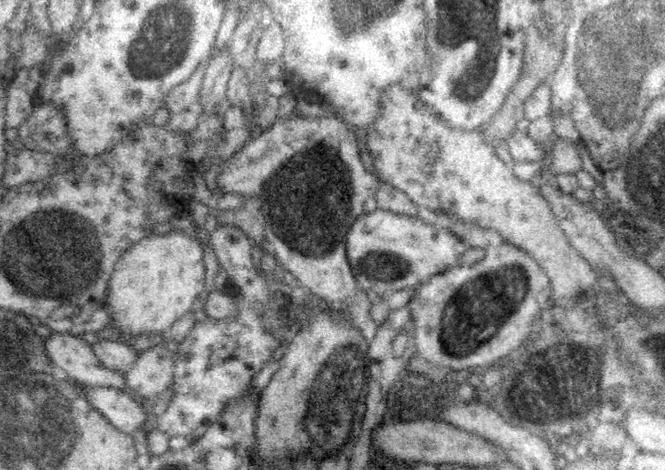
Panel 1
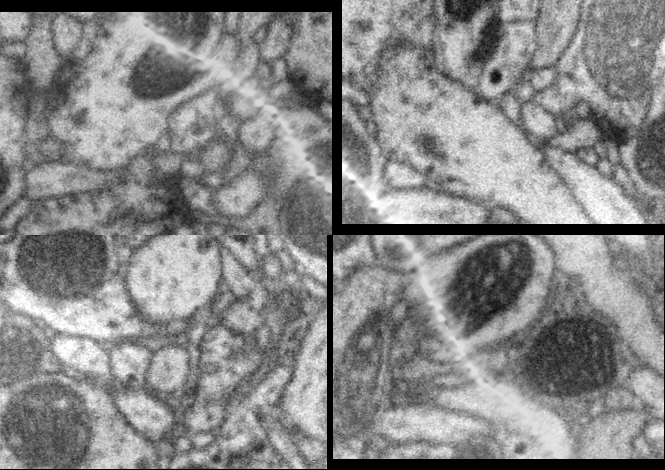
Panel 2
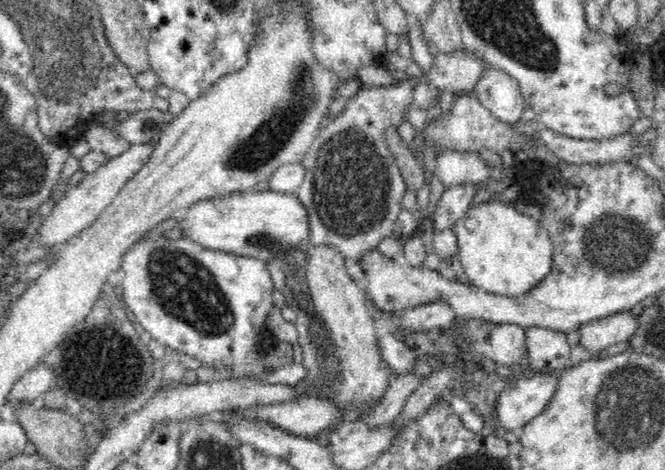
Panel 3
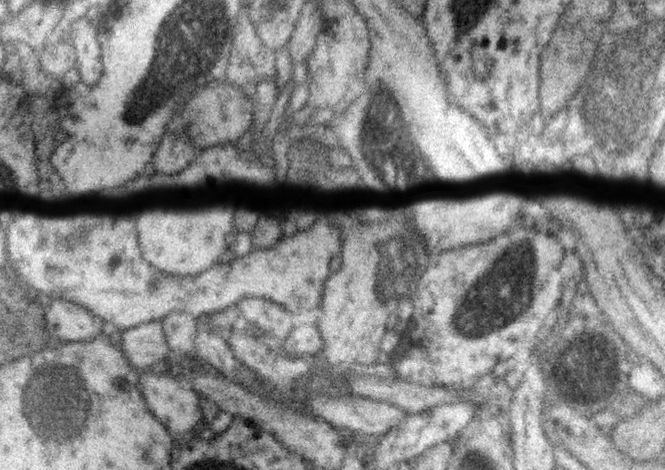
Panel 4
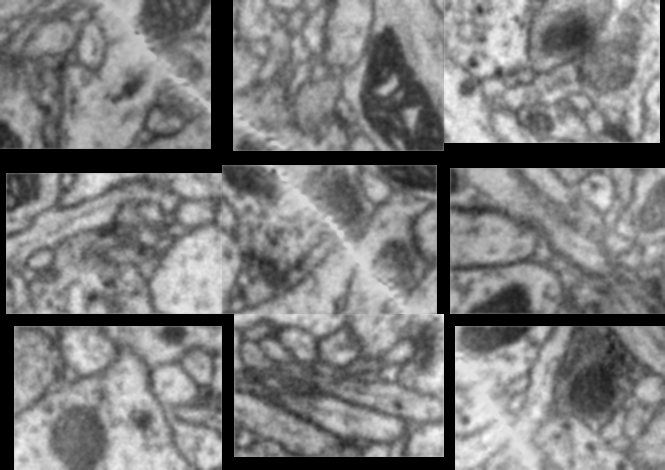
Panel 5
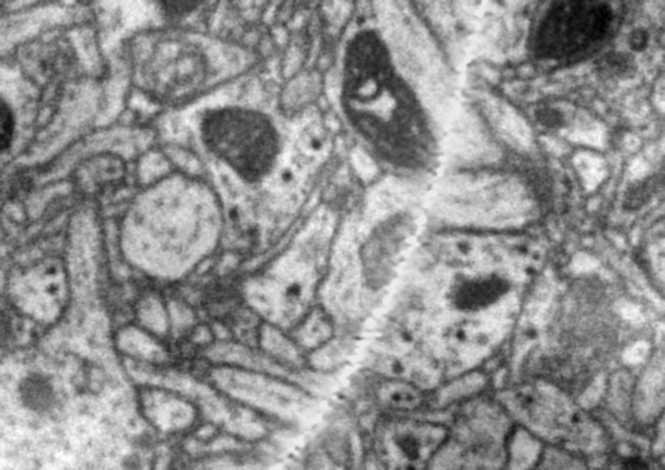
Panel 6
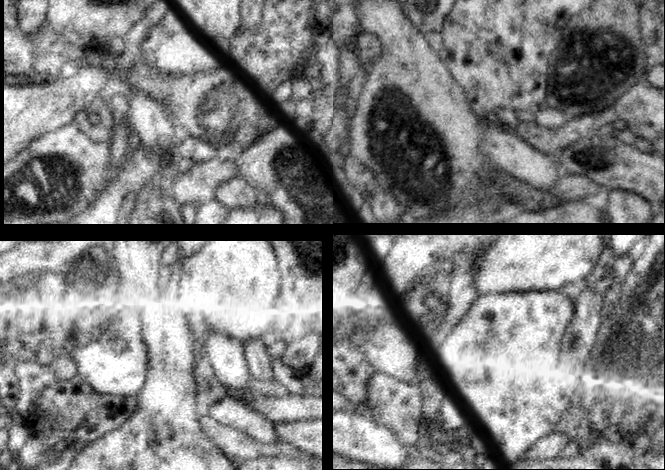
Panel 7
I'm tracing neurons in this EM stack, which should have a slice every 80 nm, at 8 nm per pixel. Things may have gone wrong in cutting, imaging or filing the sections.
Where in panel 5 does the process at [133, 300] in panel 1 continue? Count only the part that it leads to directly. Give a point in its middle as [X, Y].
[200, 282]

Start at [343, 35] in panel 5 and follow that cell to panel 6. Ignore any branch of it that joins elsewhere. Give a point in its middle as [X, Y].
[337, 6]

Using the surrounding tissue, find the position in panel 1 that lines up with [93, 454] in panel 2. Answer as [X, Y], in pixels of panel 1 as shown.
[79, 451]

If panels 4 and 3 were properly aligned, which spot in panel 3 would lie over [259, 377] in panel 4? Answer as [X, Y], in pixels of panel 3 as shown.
[425, 381]

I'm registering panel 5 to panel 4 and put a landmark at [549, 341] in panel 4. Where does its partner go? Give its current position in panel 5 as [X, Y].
[552, 359]

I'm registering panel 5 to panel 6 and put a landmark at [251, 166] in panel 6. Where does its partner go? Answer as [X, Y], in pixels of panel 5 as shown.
[273, 200]

